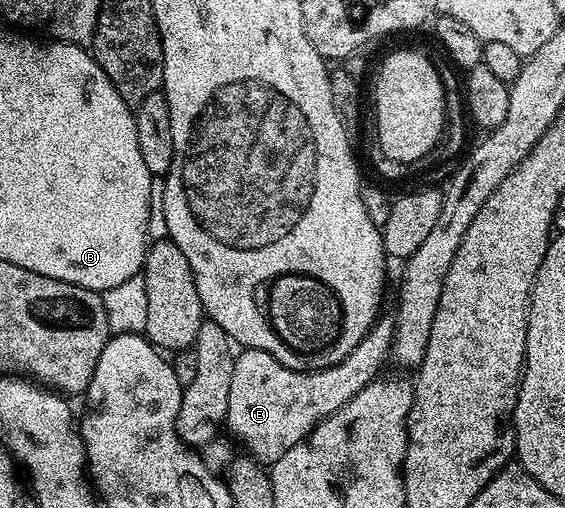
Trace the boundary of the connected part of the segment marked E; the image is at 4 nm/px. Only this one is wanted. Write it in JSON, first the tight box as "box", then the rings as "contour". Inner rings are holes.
{"box":[226,317,394,464],"contour":[[[380,317],[371,327],[371,333],[364,336],[345,360],[323,370],[290,370],[281,364],[281,360],[273,360],[269,352],[240,349],[233,364],[226,429],[231,429],[232,436],[247,446],[246,453],[256,462],[270,464],[281,460],[289,448],[301,444],[311,435],[317,423],[324,422],[330,414],[337,412],[337,408],[353,400],[361,388],[375,381],[382,371],[379,369],[383,361],[388,361],[394,339],[392,319]]]}

